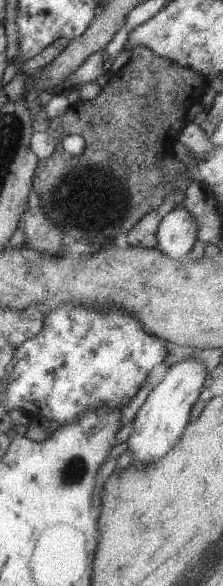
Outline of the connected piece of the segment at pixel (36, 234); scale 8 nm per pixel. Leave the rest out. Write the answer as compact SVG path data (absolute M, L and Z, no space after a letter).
M37 196L29 200L29 204L24 208L20 222L20 230L26 234L24 242L32 250L38 250L40 254L58 254L62 250L62 230L46 216L44 206L39 205Z

